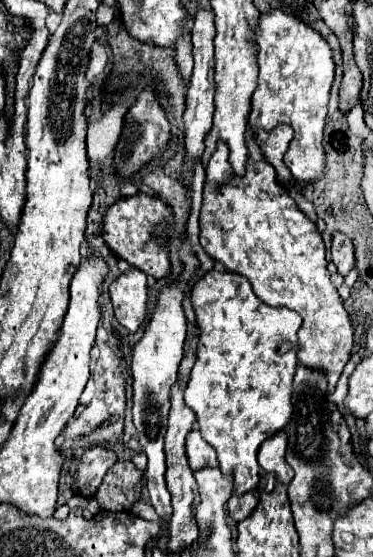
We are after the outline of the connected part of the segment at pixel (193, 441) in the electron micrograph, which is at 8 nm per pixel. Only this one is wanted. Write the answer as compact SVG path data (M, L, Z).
M193 427L193 431L187 435L185 449L187 449L189 467L193 471L203 469L203 467L217 467L217 455L211 449L211 445L199 435L199 429L197 427Z

